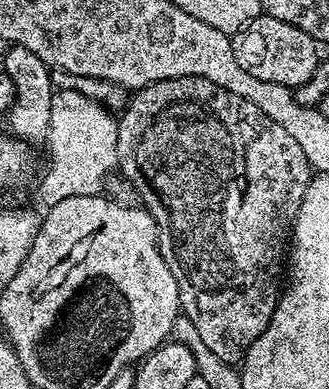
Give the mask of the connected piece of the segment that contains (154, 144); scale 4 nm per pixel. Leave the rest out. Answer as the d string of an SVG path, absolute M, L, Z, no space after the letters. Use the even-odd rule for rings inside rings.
M177 77L176 79L166 79L165 81L150 83L148 87L138 88L127 99L126 106L123 107L117 122L119 124L119 132L117 133L117 171L120 171L131 182L132 189L139 194L140 200L138 199L138 202L143 210L149 212L153 217L160 237L159 252L165 261L165 265L169 265L169 273L173 273L173 281L177 281L179 305L182 314L189 321L193 321L193 329L197 329L201 341L205 341L205 349L209 349L217 358L224 359L226 363L238 364L243 356L246 355L249 345L253 345L253 341L271 324L271 317L275 312L275 306L279 303L281 291L278 286L275 288L275 271L281 270L282 267L284 270L285 251L277 251L275 243L271 243L271 229L275 227L275 221L281 221L281 225L277 225L277 227L293 226L285 225L285 223L294 224L295 214L299 211L301 197L305 193L307 183L312 177L313 168L307 162L305 153L301 153L301 145L297 145L297 141L293 141L293 137L289 137L289 133L285 133L285 129L281 129L281 125L269 121L265 117L265 113L261 113L261 109L257 109L257 105L253 105L253 101L245 101L241 97L237 97L217 85L213 85L213 81L205 81L201 77ZM232 175L235 176L235 179L241 179L241 181L237 181L241 185L251 185L255 177L269 179L269 189L263 189L263 205L259 205L261 211L237 211L239 209L237 207L239 205L237 203L237 195L233 199L229 195L229 187L227 187L229 183L233 185ZM229 247L243 249L239 253L243 253L243 257L249 259L249 263L245 263L245 271L233 269L231 261L227 261L227 251L231 251Z

